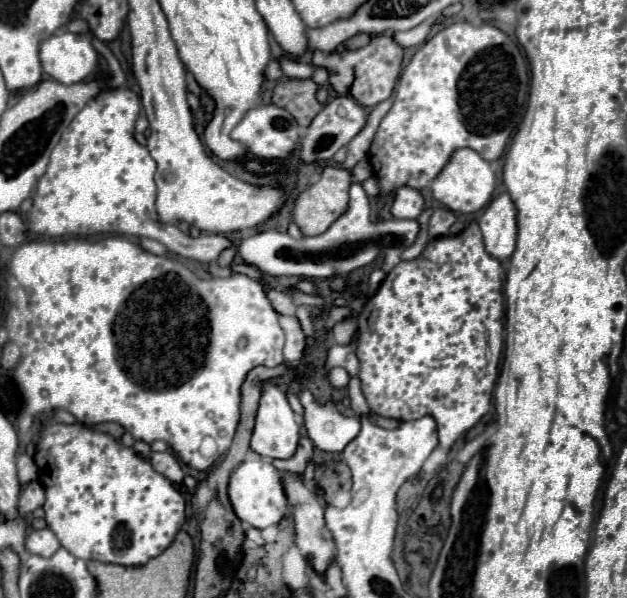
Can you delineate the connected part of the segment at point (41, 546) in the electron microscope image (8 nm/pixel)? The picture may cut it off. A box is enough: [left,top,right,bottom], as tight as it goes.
[25,527,61,557]

